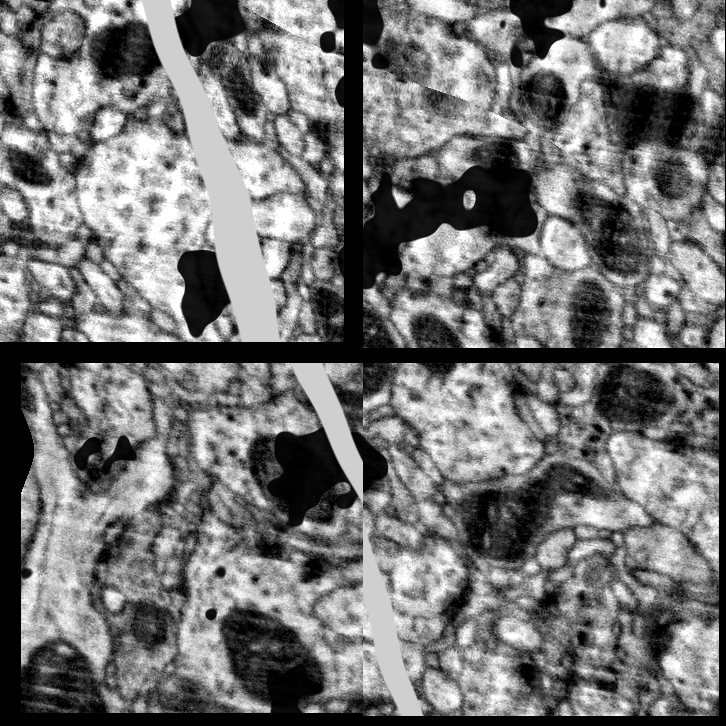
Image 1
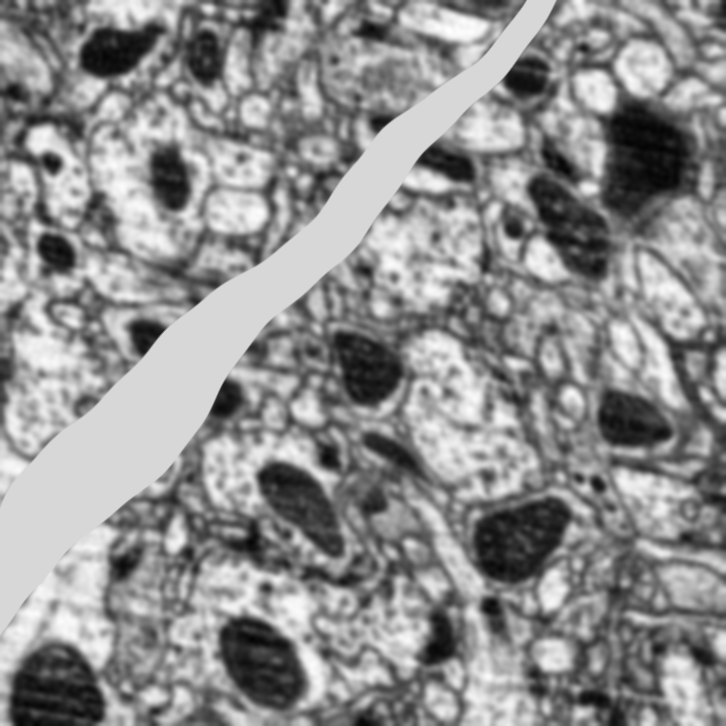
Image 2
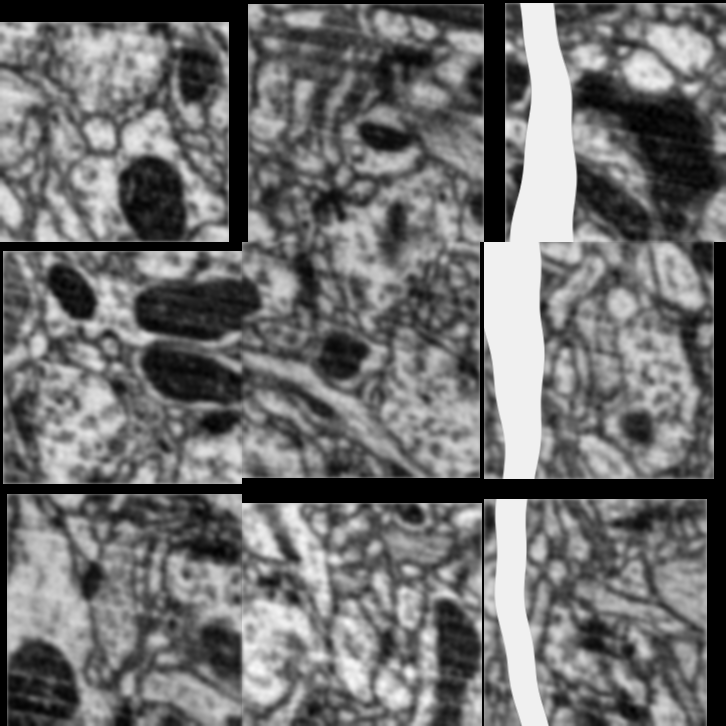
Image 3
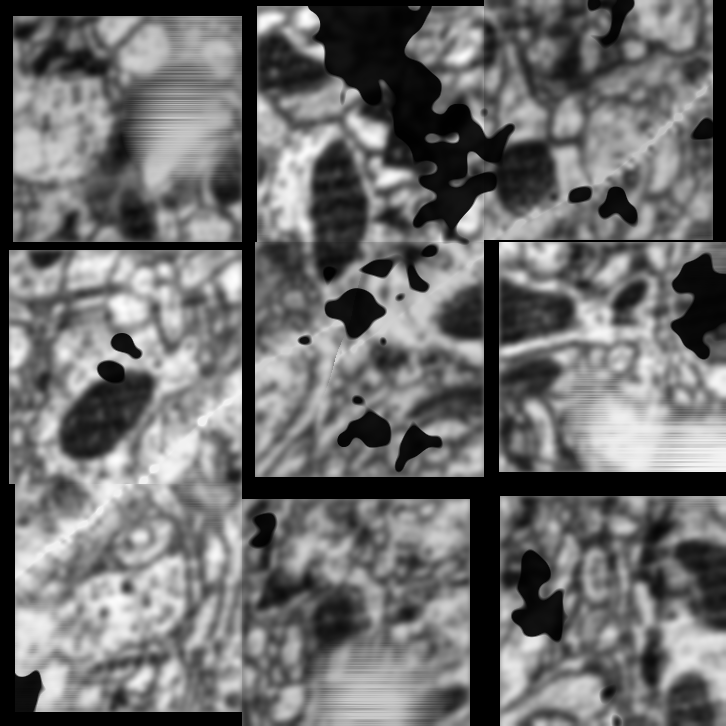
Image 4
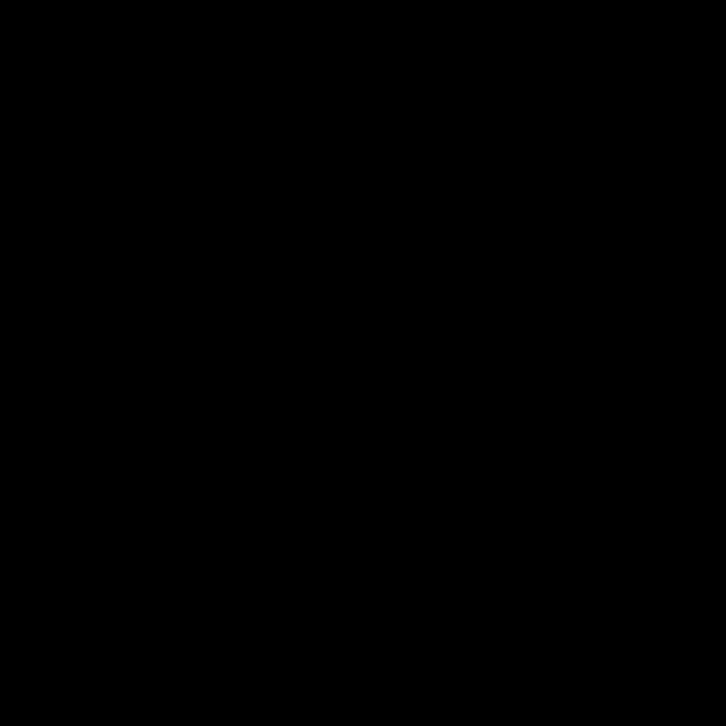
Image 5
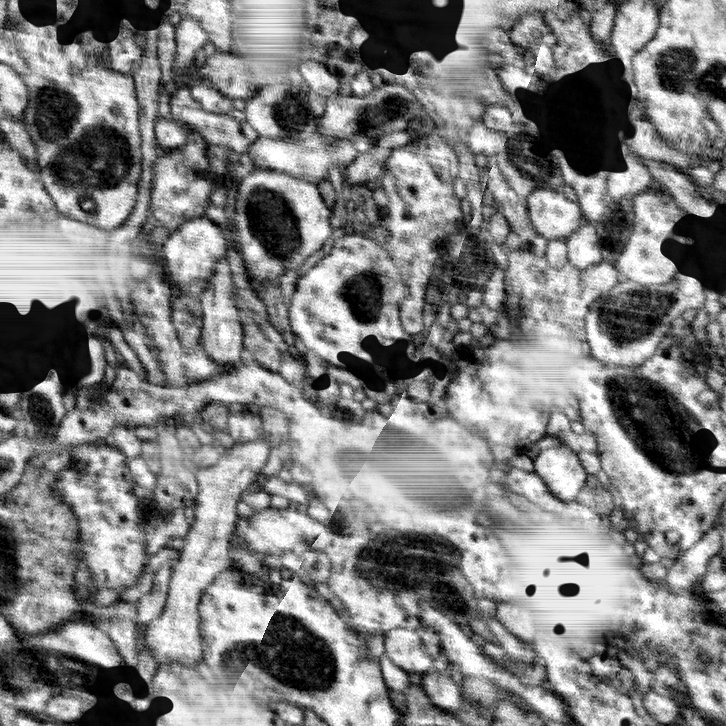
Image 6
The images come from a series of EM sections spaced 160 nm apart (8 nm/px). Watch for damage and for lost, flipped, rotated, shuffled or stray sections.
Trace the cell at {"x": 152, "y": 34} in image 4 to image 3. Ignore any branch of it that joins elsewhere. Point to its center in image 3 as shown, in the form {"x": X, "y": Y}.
{"x": 647, "y": 74}

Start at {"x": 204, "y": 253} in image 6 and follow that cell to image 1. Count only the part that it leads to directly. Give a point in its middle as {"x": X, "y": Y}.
{"x": 288, "y": 218}

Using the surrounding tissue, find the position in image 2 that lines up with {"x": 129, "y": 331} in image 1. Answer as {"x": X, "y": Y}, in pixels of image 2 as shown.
{"x": 123, "y": 306}

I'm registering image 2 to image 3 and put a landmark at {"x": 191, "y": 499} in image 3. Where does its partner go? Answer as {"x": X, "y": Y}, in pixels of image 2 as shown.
{"x": 228, "y": 510}

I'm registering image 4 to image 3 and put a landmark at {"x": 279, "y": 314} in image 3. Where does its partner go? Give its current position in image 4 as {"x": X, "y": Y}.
{"x": 427, "y": 336}

